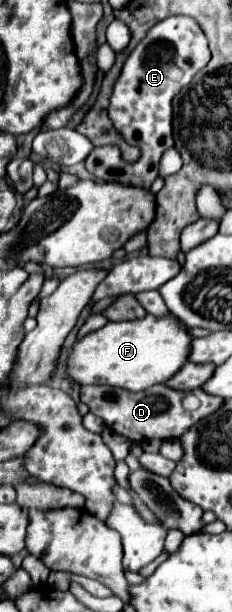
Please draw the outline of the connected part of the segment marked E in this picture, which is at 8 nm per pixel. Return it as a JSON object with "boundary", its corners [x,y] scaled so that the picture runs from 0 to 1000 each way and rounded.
{"boundary":[[[728,26],[677,36],[547,92],[470,160],[470,193],[496,212],[547,235],[608,242],[608,258],[556,268],[522,258],[513,239],[418,239],[366,261],[375,278],[427,294],[504,294],[642,307],[685,288],[685,261],[703,248],[746,242],[746,160],[892,108],[901,95],[884,52],[823,26]]]}

